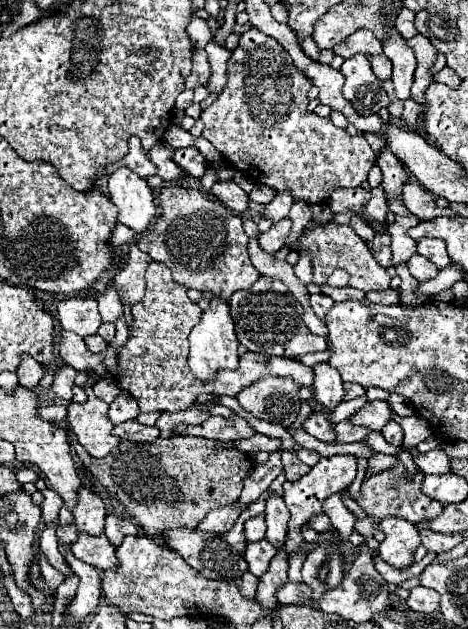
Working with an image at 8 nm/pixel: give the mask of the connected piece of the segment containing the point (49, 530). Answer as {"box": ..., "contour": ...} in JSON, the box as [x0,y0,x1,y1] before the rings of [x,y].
{"box":[40,520,70,576],"contour":[[[56,520],[54,524],[44,524],[44,530],[40,532],[40,550],[46,554],[48,562],[54,564],[54,568],[58,568],[60,572],[64,572],[64,574],[68,576],[68,574],[70,574],[70,566],[68,566],[68,562],[62,558],[62,554],[58,552],[56,528],[58,528],[58,520]]]}

